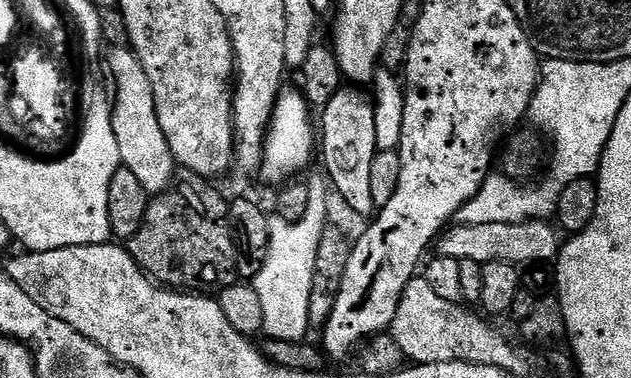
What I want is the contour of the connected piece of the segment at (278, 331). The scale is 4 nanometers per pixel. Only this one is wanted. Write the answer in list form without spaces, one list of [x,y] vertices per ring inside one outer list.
[[[323,177],[320,178],[308,182],[310,204],[306,208],[306,216],[302,216],[296,222],[287,222],[275,216],[269,217],[268,220],[268,251],[262,268],[255,276],[254,285],[258,304],[262,304],[263,333],[274,340],[302,342],[306,338],[304,333],[309,333],[310,330],[308,313],[310,312],[310,284],[314,284],[314,256],[318,256],[318,240],[322,240],[322,232],[329,221],[328,198],[324,195],[326,182]]]

